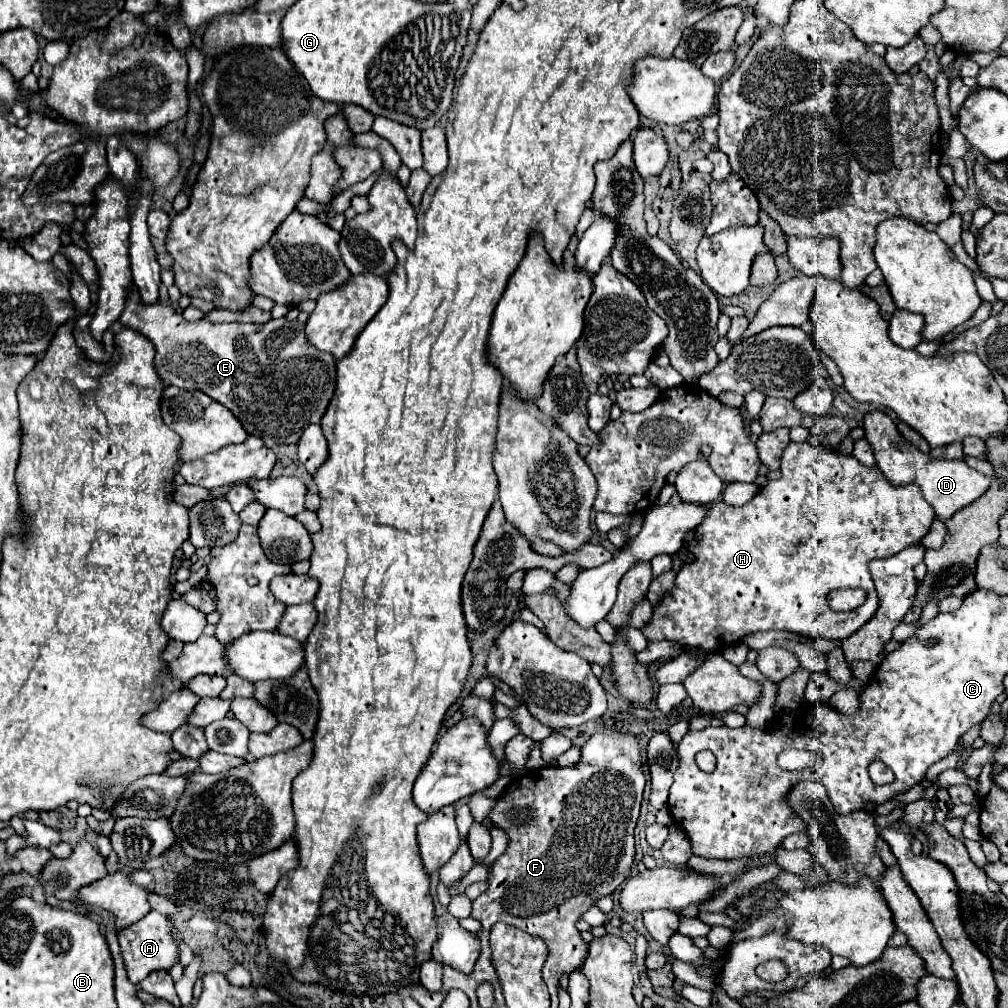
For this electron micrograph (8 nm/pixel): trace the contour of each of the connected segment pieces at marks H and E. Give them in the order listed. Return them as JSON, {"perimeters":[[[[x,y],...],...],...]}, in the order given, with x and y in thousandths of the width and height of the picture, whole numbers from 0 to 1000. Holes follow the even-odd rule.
{"perimeters":[[[[784,439],[778,449],[776,449],[776,457],[774,457],[774,475],[770,477],[762,477],[744,499],[736,501],[736,503],[724,503],[718,497],[708,499],[698,517],[692,521],[692,529],[694,529],[694,539],[690,543],[683,543],[683,547],[688,551],[687,559],[681,559],[675,568],[671,570],[671,580],[669,584],[655,596],[653,602],[649,602],[649,610],[647,616],[637,624],[637,628],[641,630],[643,636],[655,636],[655,634],[663,634],[663,636],[673,636],[679,642],[685,644],[698,644],[702,648],[706,646],[716,646],[726,638],[732,638],[738,630],[748,628],[748,626],[764,626],[764,624],[782,624],[786,628],[792,630],[800,630],[800,632],[808,632],[808,634],[839,634],[843,632],[847,626],[851,626],[871,604],[871,592],[869,592],[869,584],[867,584],[867,576],[863,570],[863,557],[867,555],[879,555],[889,551],[891,547],[895,547],[899,541],[907,541],[913,539],[913,535],[921,529],[925,517],[927,517],[927,505],[917,497],[913,485],[909,481],[899,481],[899,483],[887,483],[879,477],[879,473],[873,469],[871,463],[857,463],[853,461],[847,453],[837,453],[831,451],[823,445],[815,445],[815,443],[806,443],[804,439]],[[833,582],[855,582],[859,586],[859,596],[841,608],[829,608],[821,602],[819,592],[825,584],[833,584]]],[[[133,289],[127,295],[125,307],[119,314],[123,324],[129,324],[151,338],[155,346],[153,366],[157,374],[179,386],[196,386],[220,400],[230,412],[242,422],[248,432],[260,434],[266,443],[296,439],[300,426],[308,420],[317,420],[329,392],[333,380],[333,362],[327,350],[315,348],[306,342],[302,334],[302,320],[286,318],[286,316],[268,316],[264,320],[208,320],[204,316],[187,320],[173,305],[143,303]]]]}

